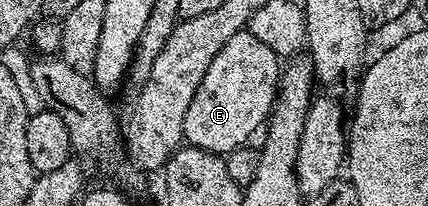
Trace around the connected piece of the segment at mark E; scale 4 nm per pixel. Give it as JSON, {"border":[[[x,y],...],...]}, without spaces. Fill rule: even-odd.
{"border":[[[246,31],[233,35],[221,47],[217,59],[209,63],[209,71],[205,71],[205,79],[201,79],[201,87],[197,87],[197,95],[193,95],[189,111],[185,111],[186,144],[220,155],[244,148],[250,142],[247,140],[255,132],[258,134],[271,116],[275,94],[279,92],[280,72],[281,58],[269,51],[261,39]]]}

